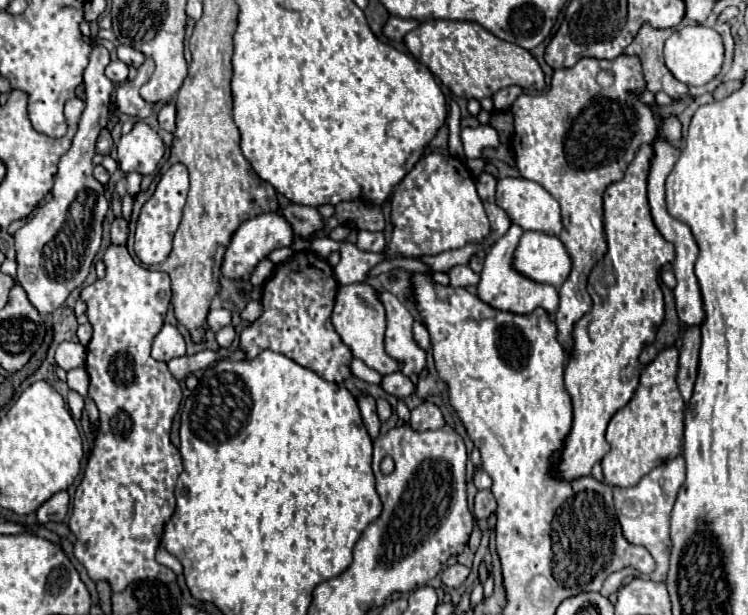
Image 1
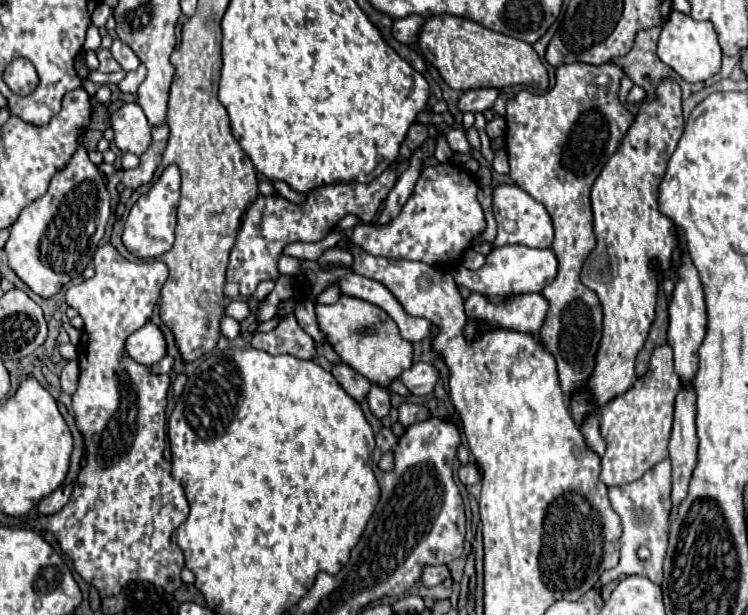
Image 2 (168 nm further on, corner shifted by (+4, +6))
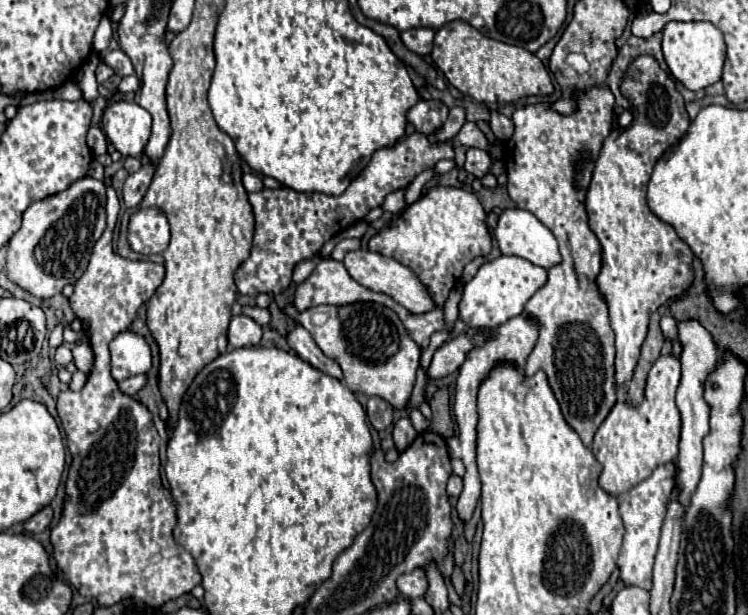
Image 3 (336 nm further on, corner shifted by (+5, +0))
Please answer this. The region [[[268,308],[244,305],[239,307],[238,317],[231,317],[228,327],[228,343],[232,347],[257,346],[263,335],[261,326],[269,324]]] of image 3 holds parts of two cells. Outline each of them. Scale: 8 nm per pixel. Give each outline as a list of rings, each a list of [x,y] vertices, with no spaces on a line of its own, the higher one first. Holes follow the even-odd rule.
[[[244,305],[239,307],[239,313],[244,317],[249,317],[255,321],[258,325],[264,326],[269,324],[270,312],[268,308],[260,308],[258,306],[251,307],[250,305]]]
[[[238,312],[238,317],[231,317],[230,327],[228,327],[228,343],[232,347],[257,346],[263,335],[261,325],[249,317],[242,316]]]

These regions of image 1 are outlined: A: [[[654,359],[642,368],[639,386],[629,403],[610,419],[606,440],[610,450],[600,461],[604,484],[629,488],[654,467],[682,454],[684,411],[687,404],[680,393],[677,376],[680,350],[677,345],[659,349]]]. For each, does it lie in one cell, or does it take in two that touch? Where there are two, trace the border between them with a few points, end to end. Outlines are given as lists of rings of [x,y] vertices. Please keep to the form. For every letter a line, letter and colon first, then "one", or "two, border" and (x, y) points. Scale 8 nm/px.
A: one

